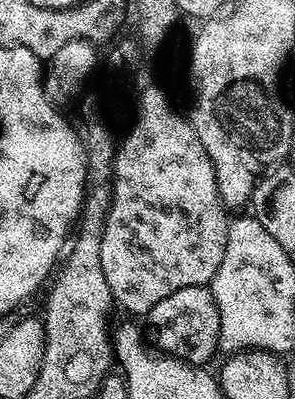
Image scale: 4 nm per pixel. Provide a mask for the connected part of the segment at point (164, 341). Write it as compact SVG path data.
M209 286L176 289L176 293L164 297L164 301L156 301L144 317L144 331L149 342L162 354L195 365L209 364L209 359L218 351L220 337L220 313Z

